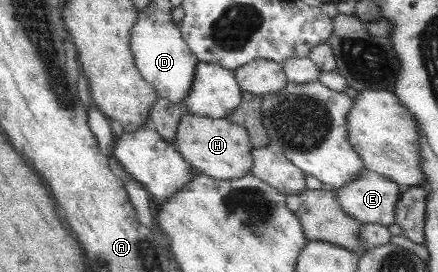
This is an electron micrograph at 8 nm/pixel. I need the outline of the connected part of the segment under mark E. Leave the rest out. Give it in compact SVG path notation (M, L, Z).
M363 168L357 179L333 190L345 213L358 219L361 223L388 227L396 222L396 205L403 189L400 184L395 183L392 179Z

